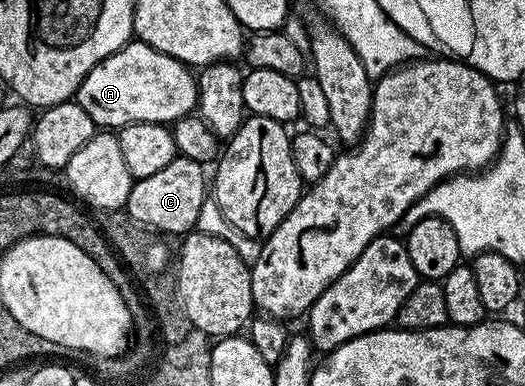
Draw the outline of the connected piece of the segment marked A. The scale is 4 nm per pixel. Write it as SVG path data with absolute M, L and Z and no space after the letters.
M130 40L84 77L74 101L86 108L86 116L100 128L119 128L131 122L175 124L197 109L198 78L174 56L166 56L145 42Z

